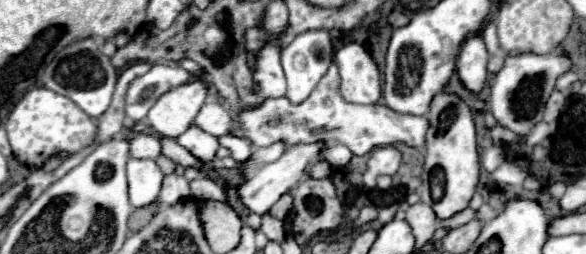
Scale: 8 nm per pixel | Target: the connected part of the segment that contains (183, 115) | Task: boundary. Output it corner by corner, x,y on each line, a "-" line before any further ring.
198,76
198,82
190,82
186,86
174,88
166,92
148,112
150,126
168,138
178,138
184,134
194,122
198,110
206,102
206,86
204,78

